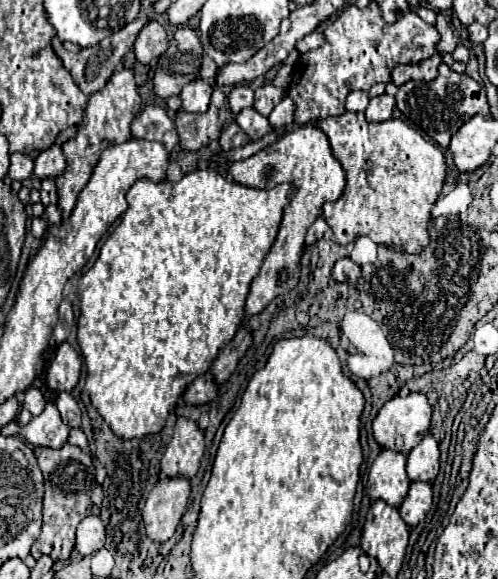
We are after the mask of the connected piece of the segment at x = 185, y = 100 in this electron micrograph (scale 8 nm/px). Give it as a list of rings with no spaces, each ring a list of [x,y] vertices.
[[[194,80],[194,82],[186,84],[180,92],[182,110],[186,110],[186,112],[206,112],[208,104],[210,104],[210,94],[212,94],[212,86],[204,80]]]

